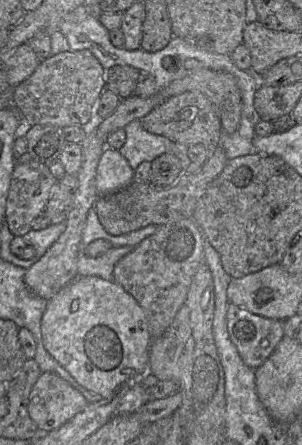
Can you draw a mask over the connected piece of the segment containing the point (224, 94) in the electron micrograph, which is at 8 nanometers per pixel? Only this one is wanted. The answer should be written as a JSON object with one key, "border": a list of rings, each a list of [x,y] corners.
{"border":[[[205,68],[193,70],[185,77],[172,81],[157,94],[169,98],[186,91],[198,91],[211,100],[218,112],[222,133],[236,131],[241,118],[242,99],[232,74]]]}

